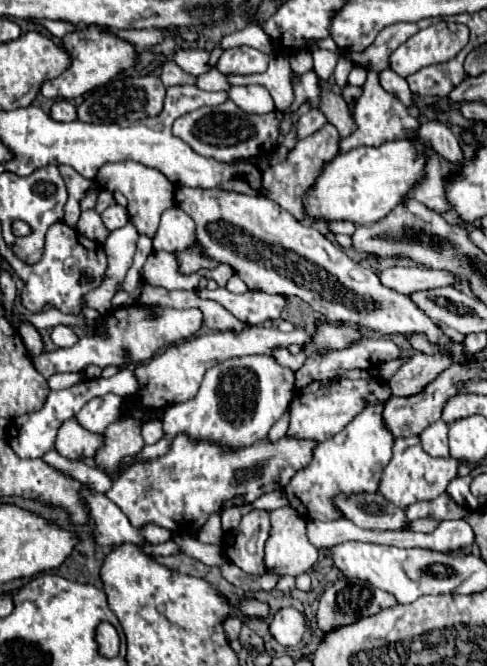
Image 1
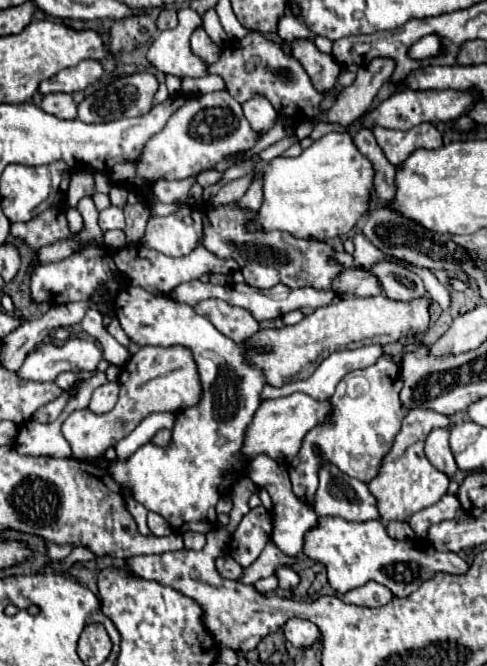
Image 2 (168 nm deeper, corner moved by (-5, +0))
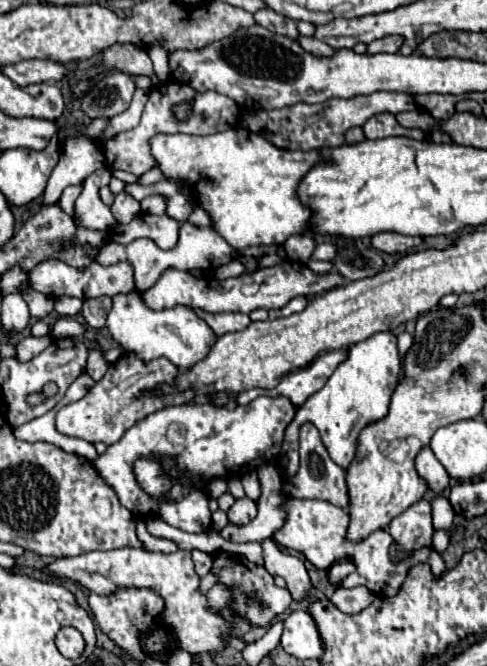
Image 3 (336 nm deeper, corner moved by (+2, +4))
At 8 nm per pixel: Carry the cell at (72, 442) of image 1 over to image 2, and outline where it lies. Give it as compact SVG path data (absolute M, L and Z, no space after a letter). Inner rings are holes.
M145 346L133 354L121 368L119 402L107 414L95 416L91 410L77 410L63 422L63 436L71 444L73 458L95 462L105 456L107 448L127 436L143 418L153 412L179 412L201 400L201 382L195 358L185 346Z

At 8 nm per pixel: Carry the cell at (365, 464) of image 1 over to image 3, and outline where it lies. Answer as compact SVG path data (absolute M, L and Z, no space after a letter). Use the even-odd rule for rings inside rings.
M378 332L372 334L372 338L366 338L364 342L348 346L346 360L340 362L340 366L328 378L324 388L312 394L302 406L296 408L296 416L292 424L286 428L282 442L282 454L280 454L282 472L286 476L294 476L298 470L298 430L304 422L312 422L318 428L330 458L334 458L334 462L340 468L348 468L354 456L356 438L360 430L370 422L376 422L388 414L390 396L392 390L398 386L400 376L402 376L400 354L396 348L396 336L392 332Z

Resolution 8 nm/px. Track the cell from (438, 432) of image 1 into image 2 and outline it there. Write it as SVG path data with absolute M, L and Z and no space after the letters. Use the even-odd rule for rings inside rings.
M435 428L425 440L425 454L435 468L453 478L457 464L449 448L449 428Z

